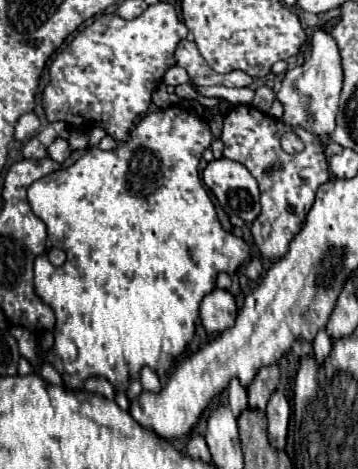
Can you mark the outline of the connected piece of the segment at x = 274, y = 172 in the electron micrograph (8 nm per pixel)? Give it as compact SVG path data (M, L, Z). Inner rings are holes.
M237 106L225 116L225 126L223 126L221 140L225 142L225 150L223 150L225 158L243 164L253 174L253 178L259 182L261 216L251 224L251 234L253 234L253 240L255 240L257 248L261 250L261 254L265 258L277 260L289 250L289 240L301 230L301 226L307 218L307 212L311 210L311 206L315 202L317 188L329 180L329 166L327 166L327 158L325 158L325 152L323 152L323 142L317 134L313 134L305 128L291 128L291 126L283 124L281 120L255 110L253 106ZM289 130L295 132L297 136L301 136L301 140L305 142L305 150L299 152L299 154L293 154L293 156L283 152L281 144L279 144L279 136L283 132L289 132Z

